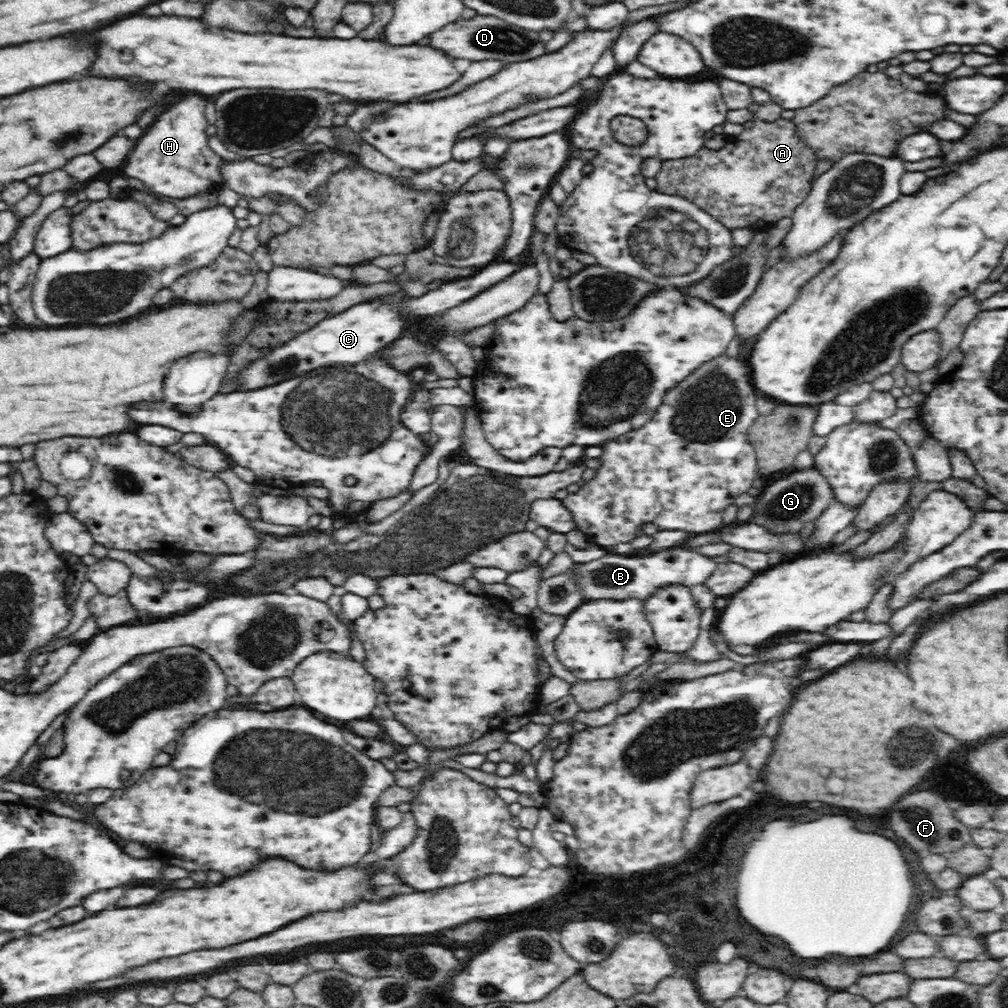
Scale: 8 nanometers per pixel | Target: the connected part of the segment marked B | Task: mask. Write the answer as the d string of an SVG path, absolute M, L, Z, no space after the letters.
M683 545L671 547L664 551L636 558L626 554L618 556L610 554L602 556L596 560L581 564L584 574L583 585L586 591L586 597L590 599L648 599L654 596L658 590L670 587L688 587L699 586L706 582L718 570L720 562L714 556L700 554L687 550Z

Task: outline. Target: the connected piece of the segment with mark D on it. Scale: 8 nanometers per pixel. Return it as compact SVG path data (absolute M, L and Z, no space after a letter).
M477 14L469 20L452 22L445 28L428 36L428 46L432 50L440 50L452 58L464 58L470 62L496 58L511 64L535 60L544 55L543 44L536 33L528 32L506 20L494 15Z

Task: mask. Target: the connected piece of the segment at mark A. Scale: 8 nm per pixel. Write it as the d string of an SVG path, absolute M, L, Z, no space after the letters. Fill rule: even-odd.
M757 118L752 128L744 129L737 136L736 142L734 137L726 136L726 145L718 150L709 151L704 147L694 156L664 161L663 172L656 177L658 178L657 186L660 192L681 196L692 204L700 206L704 212L714 216L728 230L765 228L780 222L782 218L794 216L796 208L806 200L806 196L813 188L814 178L818 172L818 162L821 159L816 149L808 144L808 139L802 135L794 119L783 118L768 122ZM718 186L724 186L724 192L720 192Z

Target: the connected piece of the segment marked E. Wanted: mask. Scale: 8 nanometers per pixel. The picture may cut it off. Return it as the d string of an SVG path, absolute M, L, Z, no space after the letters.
M718 356L716 360L710 360L710 364L704 364L686 380L686 384L674 388L654 422L648 422L646 428L640 428L638 432L628 432L622 440L614 440L610 448L604 448L604 468L598 478L580 494L562 500L573 516L576 530L586 535L589 543L605 550L621 543L628 546L643 534L640 529L645 523L654 523L660 531L678 530L692 535L720 529L724 509L734 505L734 499L746 494L752 488L752 482L760 478L754 441L750 439L758 418L756 396L750 384L746 384L748 376L744 366L746 361L740 356Z

